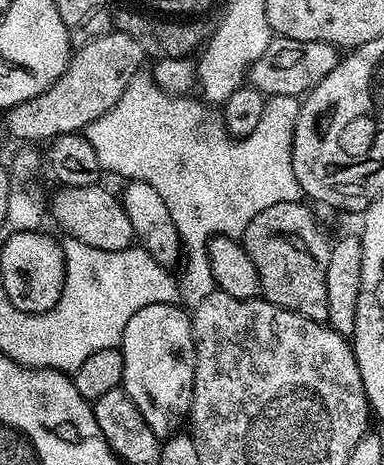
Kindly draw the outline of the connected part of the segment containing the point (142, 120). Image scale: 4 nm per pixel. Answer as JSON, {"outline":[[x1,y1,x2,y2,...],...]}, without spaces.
{"outline":[[139,73,134,76,128,89,124,89,120,101,116,101,116,105,108,109,104,117,96,117,96,121,92,121,92,125,88,125,84,132,92,149,96,149,103,172,110,174,111,171,119,175,122,181,135,179,152,185,152,189,160,193,164,205,168,205,168,217,172,217,176,225,180,247,184,252,182,275,179,274,177,280,181,302,186,305,204,301,204,297,216,290,206,252,206,244,211,239,217,235,241,237,244,229,248,229,248,221,252,221,256,213,264,213,268,205,297,203,303,198,296,173,292,173,292,137,300,106,297,98,267,98,262,126,252,129,252,133,248,133,241,141,225,133,209,135,206,132,207,108,195,99,168,95,154,84,149,74]]}

